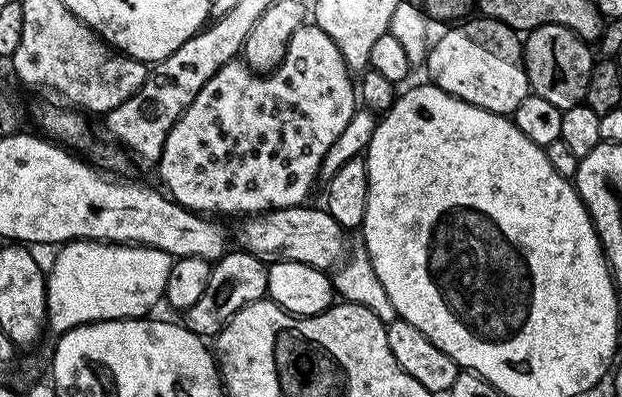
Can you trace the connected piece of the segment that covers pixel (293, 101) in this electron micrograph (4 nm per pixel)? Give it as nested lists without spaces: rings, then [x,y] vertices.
[[[305,24],[298,28],[298,32],[294,32],[294,36],[290,36],[290,44],[286,48],[286,54],[281,60],[280,65],[270,74],[258,74],[244,63],[243,60],[234,62],[227,62],[217,74],[210,76],[210,80],[206,80],[206,84],[202,88],[202,92],[198,92],[198,96],[194,96],[194,100],[190,104],[190,108],[186,108],[186,112],[177,120],[176,123],[170,128],[170,136],[166,136],[166,144],[162,148],[162,156],[158,163],[160,169],[160,178],[164,181],[163,189],[166,191],[169,198],[180,206],[184,206],[188,210],[195,210],[203,212],[208,216],[220,216],[216,214],[240,214],[239,216],[251,216],[253,214],[263,214],[266,210],[277,210],[278,208],[290,208],[291,206],[298,206],[309,201],[308,193],[312,190],[312,185],[318,182],[320,178],[320,165],[323,163],[323,158],[326,152],[329,151],[330,146],[334,144],[334,140],[338,138],[345,131],[346,126],[349,124],[351,118],[356,114],[358,109],[358,90],[354,85],[354,78],[350,73],[348,65],[342,60],[342,52],[338,52],[338,44],[334,44],[334,40],[330,40],[330,36],[326,36],[326,32],[322,32],[322,28],[318,28],[315,24]]]

